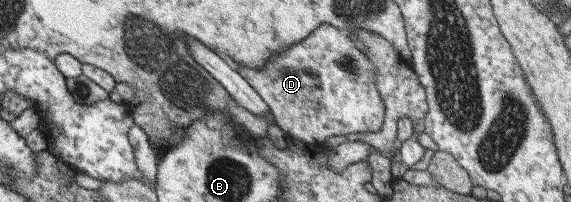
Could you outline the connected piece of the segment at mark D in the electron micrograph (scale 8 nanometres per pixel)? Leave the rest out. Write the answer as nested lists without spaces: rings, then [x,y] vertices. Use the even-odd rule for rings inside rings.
[[[328,24],[319,25],[305,39],[286,51],[271,57],[261,69],[236,65],[235,71],[259,94],[267,104],[277,125],[290,138],[305,143],[323,142],[331,136],[349,133],[375,133],[384,122],[384,102],[376,87],[376,70],[363,52],[359,52],[346,33]]]

